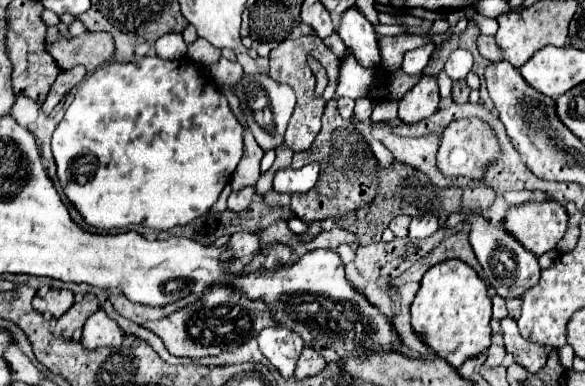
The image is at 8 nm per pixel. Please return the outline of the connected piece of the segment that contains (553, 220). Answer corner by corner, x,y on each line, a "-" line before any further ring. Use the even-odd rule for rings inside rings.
556,200
512,206
504,218
512,232
536,256
554,250
568,230
568,212

